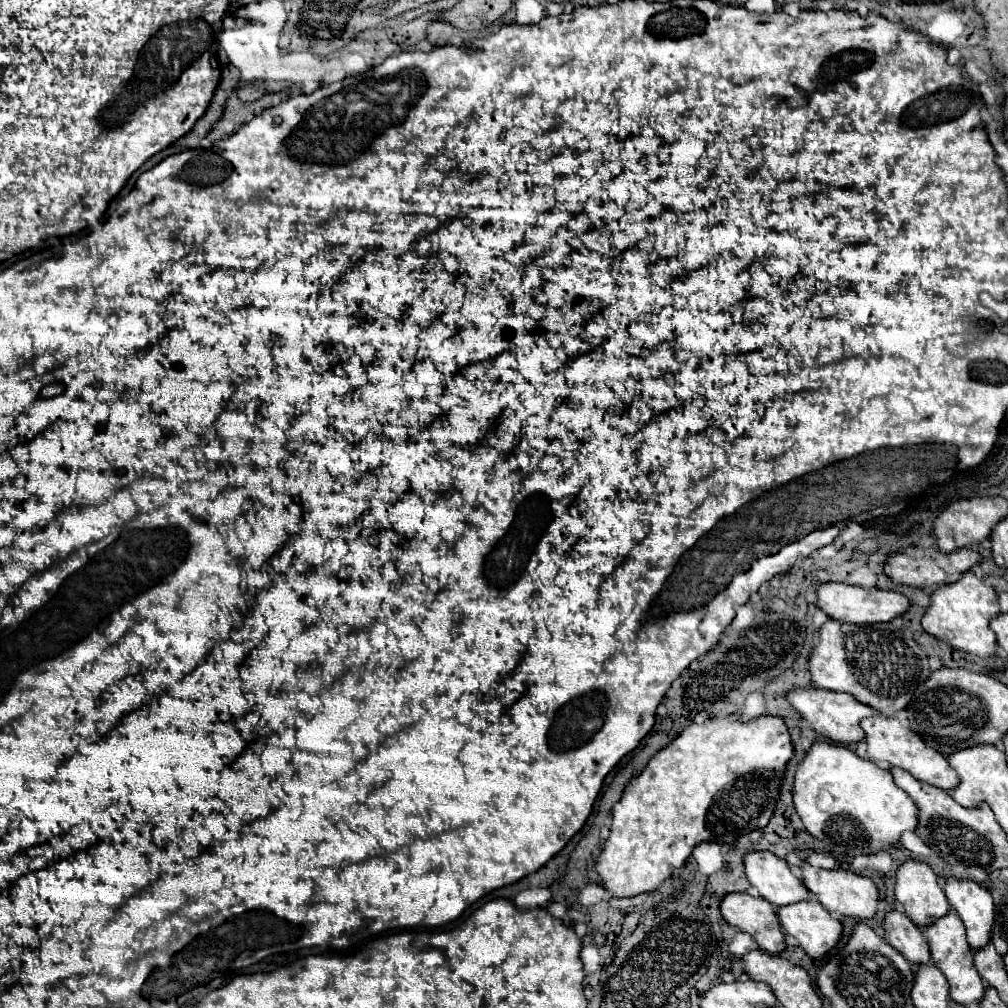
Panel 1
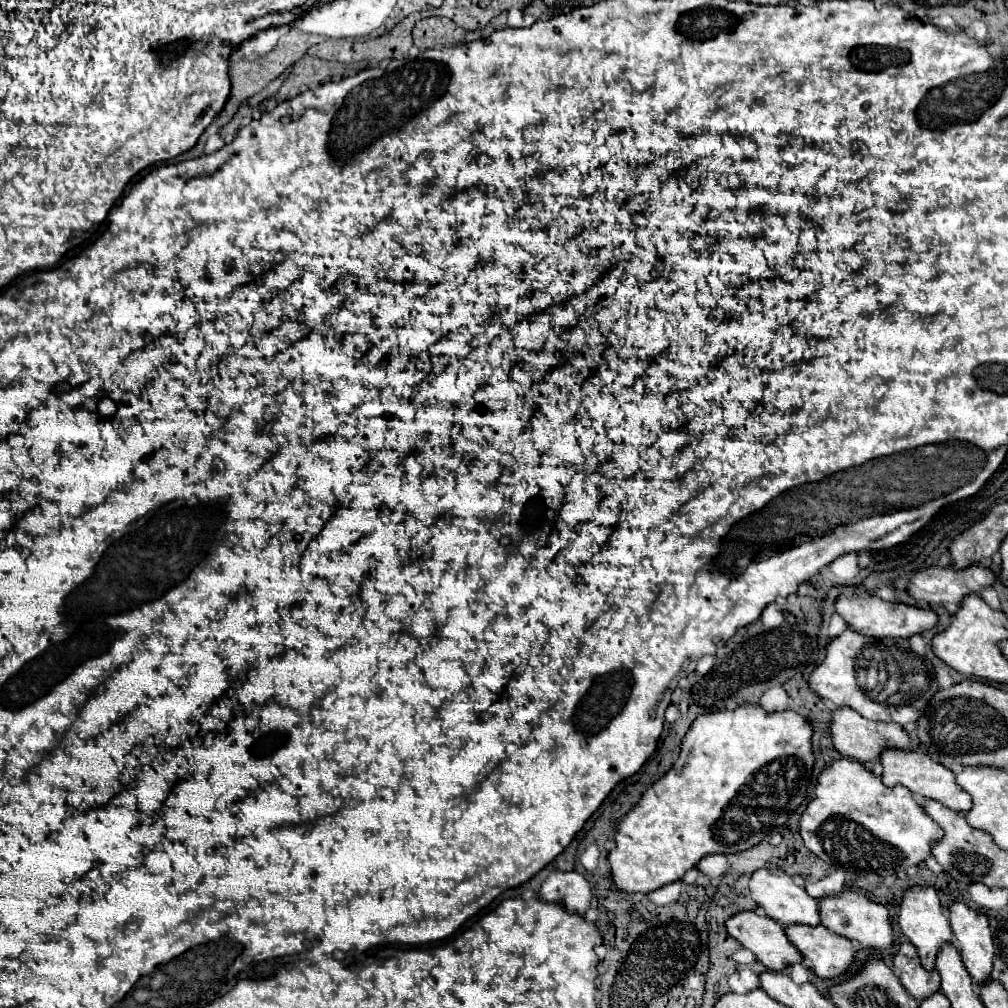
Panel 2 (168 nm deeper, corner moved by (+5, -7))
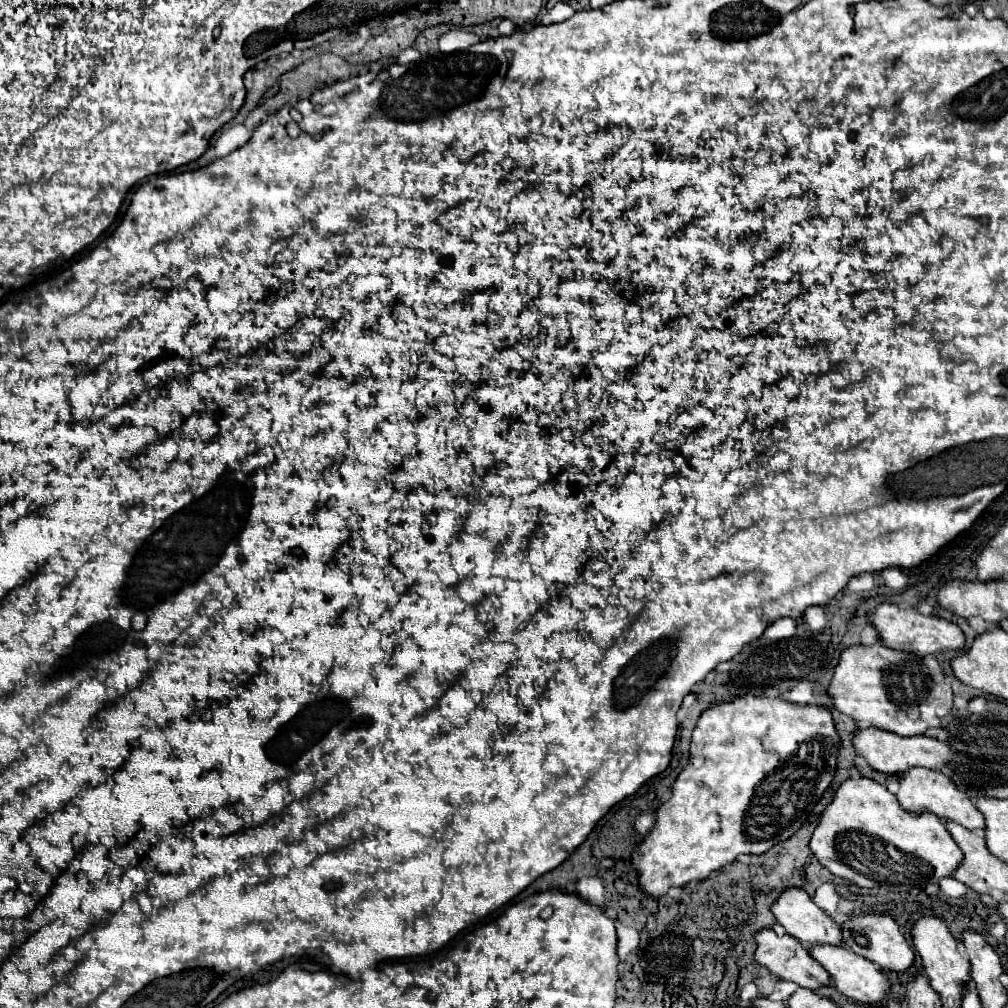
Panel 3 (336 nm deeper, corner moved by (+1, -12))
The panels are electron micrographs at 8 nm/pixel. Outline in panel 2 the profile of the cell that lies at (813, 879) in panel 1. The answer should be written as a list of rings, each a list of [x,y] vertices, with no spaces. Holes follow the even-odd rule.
[[[844,892],[840,896],[822,898],[818,904],[820,904],[822,924],[830,932],[834,932],[838,936],[844,936],[848,940],[856,940],[864,948],[870,948],[870,950],[890,950],[894,946],[894,936],[892,936],[888,910],[882,904],[872,902],[868,896],[858,894],[858,892]]]

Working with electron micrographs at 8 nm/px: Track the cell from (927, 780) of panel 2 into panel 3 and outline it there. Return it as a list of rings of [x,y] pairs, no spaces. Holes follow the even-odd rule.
[[[914,767],[908,769],[906,773],[900,775],[900,789],[896,793],[900,805],[906,811],[922,811],[928,809],[930,813],[942,817],[942,819],[952,819],[956,823],[960,823],[966,829],[972,831],[982,831],[984,829],[984,817],[982,813],[972,805],[972,801],[964,795],[964,791],[960,791],[952,779],[948,779],[946,775],[940,775],[932,769],[924,769],[924,767]]]

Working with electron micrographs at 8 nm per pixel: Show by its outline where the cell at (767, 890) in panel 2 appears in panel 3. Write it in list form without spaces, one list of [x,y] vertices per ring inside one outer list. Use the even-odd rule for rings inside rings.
[[[800,887],[782,891],[772,903],[772,913],[776,921],[786,929],[786,933],[796,937],[806,947],[816,943],[842,943],[840,925],[832,921]]]

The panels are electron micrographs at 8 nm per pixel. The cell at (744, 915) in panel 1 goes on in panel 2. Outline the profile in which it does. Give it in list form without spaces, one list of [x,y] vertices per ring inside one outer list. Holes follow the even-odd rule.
[[[756,912],[736,914],[726,922],[726,928],[772,972],[780,972],[804,960],[796,946],[786,938],[782,924],[768,916]]]

